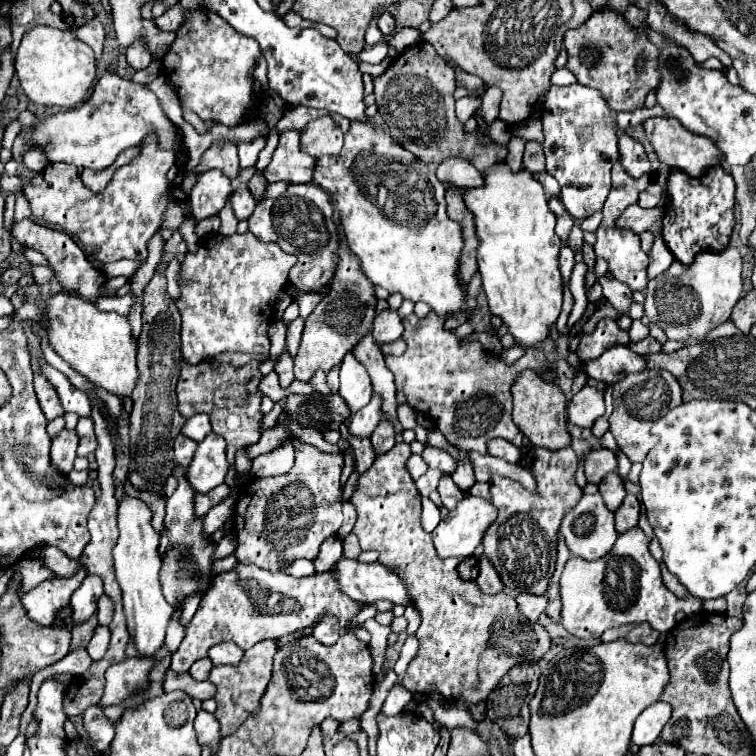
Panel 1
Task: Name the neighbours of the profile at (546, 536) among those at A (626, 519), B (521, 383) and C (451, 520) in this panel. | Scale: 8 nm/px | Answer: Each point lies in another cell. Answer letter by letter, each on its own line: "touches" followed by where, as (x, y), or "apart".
A: apart
B: touches (552, 450)
C: touches (491, 523)

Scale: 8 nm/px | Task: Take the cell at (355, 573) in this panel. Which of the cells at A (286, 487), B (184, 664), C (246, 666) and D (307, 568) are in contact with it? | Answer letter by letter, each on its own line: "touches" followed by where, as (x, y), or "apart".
A: apart
B: touches (340, 588)
C: apart
D: apart

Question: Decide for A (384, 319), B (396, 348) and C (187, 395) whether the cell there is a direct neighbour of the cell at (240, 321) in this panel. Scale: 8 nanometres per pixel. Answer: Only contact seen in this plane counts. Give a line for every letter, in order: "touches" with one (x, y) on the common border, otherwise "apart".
A: apart
B: apart
C: touches (193, 364)

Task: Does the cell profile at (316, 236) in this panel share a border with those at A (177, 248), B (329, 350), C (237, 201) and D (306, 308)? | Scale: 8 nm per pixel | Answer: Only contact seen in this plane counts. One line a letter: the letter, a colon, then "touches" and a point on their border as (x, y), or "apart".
A: apart
B: touches (336, 267)
C: touches (253, 210)
D: touches (304, 292)

